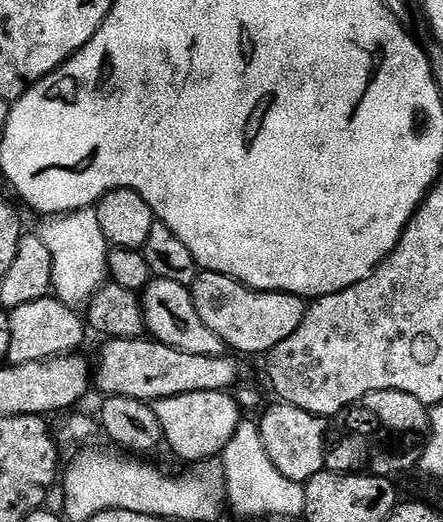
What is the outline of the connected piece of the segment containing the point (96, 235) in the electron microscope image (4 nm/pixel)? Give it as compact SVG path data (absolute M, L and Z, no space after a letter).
M96 209L76 210L70 214L58 214L44 219L39 227L43 244L51 252L53 265L52 293L67 306L81 308L97 293L100 286L109 278L110 244L99 228L99 216Z

